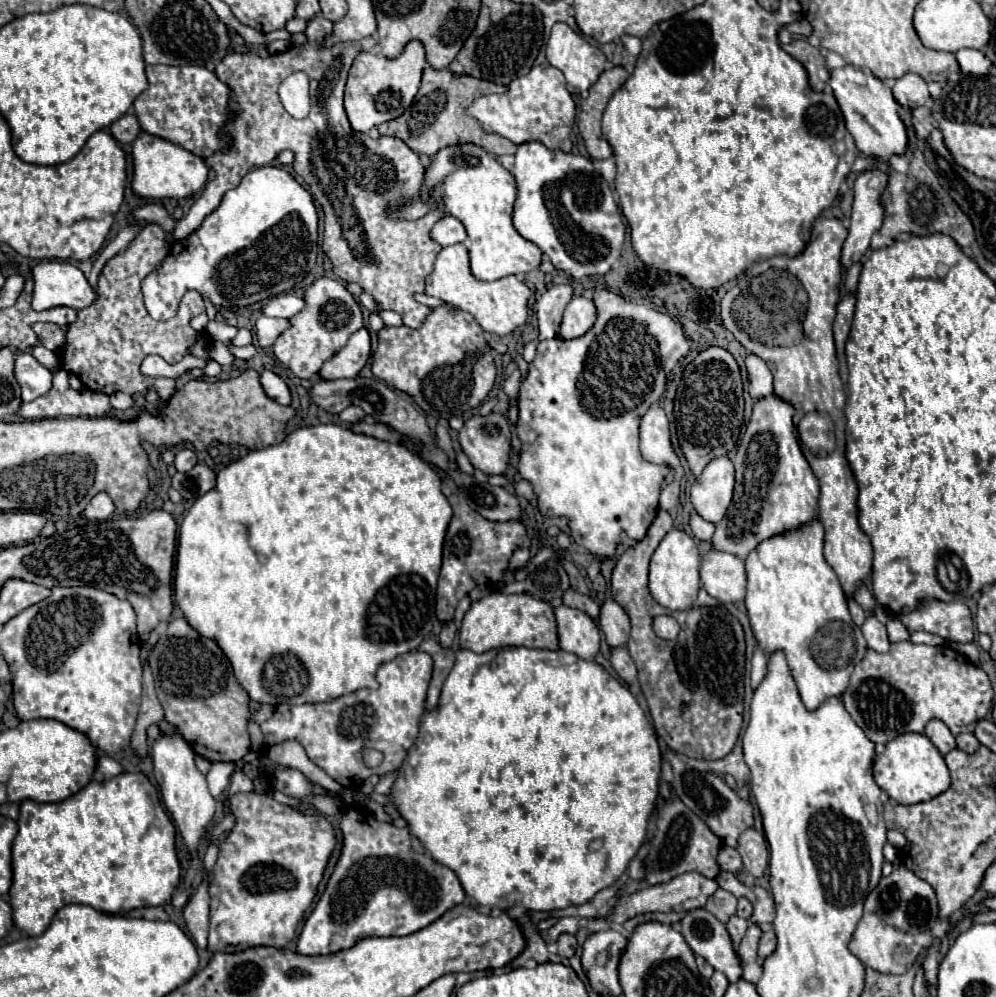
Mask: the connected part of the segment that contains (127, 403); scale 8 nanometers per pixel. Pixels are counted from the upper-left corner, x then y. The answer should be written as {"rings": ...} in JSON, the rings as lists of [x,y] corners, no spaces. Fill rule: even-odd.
{"rings":[[[112,393],[112,395],[110,395],[110,403],[112,403],[114,409],[118,409],[118,411],[126,411],[126,409],[134,407],[136,401],[134,401],[130,395],[126,395],[126,393]]]}

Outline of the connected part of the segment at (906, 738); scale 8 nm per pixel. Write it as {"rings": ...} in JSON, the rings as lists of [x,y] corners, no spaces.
{"rings":[[[904,733],[886,745],[886,751],[874,761],[874,781],[900,805],[914,805],[930,801],[950,787],[950,773],[940,751],[920,733]]]}

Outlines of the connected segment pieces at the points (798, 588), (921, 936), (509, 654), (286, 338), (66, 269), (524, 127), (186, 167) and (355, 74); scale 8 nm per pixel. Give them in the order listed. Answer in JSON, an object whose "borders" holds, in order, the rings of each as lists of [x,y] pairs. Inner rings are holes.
{"borders":[[[[816,519],[800,529],[762,541],[746,559],[748,593],[744,603],[754,637],[764,655],[772,655],[778,649],[784,651],[800,699],[808,711],[818,709],[830,697],[842,697],[842,691],[846,691],[850,681],[850,671],[854,671],[856,663],[864,659],[864,653],[868,649],[862,639],[862,633],[856,631],[856,625],[850,619],[846,595],[840,587],[840,581],[822,555],[822,543],[824,529],[822,523]]],[[[894,865],[894,871],[892,875],[888,877],[882,877],[880,883],[876,885],[876,889],[868,895],[866,903],[864,903],[864,915],[852,935],[852,941],[850,941],[850,951],[868,967],[880,971],[880,973],[906,973],[914,961],[918,959],[918,953],[920,949],[924,947],[930,947],[932,945],[932,925],[936,923],[936,915],[938,915],[938,901],[936,901],[936,895],[934,895],[934,889],[918,879],[912,871],[908,871],[904,865]]],[[[502,647],[490,649],[480,655],[470,649],[460,649],[456,653],[452,671],[442,685],[436,709],[426,711],[420,719],[418,739],[400,765],[390,793],[379,795],[372,792],[368,797],[376,799],[380,805],[394,805],[406,819],[410,835],[420,839],[434,861],[450,867],[456,873],[464,893],[478,905],[490,907],[494,911],[504,911],[514,905],[522,905],[528,911],[554,911],[590,901],[598,891],[612,885],[626,871],[630,859],[642,847],[648,831],[648,821],[658,797],[660,765],[660,747],[650,719],[640,709],[636,697],[628,691],[628,687],[608,675],[596,661],[584,661],[560,649],[548,651],[528,647]]],[[[320,277],[312,285],[308,285],[304,291],[304,303],[306,307],[288,319],[290,327],[280,333],[272,349],[276,359],[286,365],[296,377],[314,381],[318,379],[318,371],[326,363],[326,359],[338,353],[346,345],[348,337],[364,327],[364,317],[356,297],[340,281],[330,277]]],[[[42,261],[30,269],[30,275],[34,279],[34,311],[46,311],[52,307],[72,307],[80,311],[96,297],[84,273],[72,263]]],[[[550,63],[532,67],[530,73],[514,79],[508,85],[506,93],[478,97],[466,109],[466,115],[476,119],[484,127],[484,131],[498,133],[516,145],[538,141],[550,149],[558,149],[564,153],[570,153],[572,149],[570,133],[576,121],[576,103],[566,89],[564,75]]],[[[138,133],[136,141],[132,143],[132,163],[134,163],[134,177],[132,177],[132,191],[134,195],[158,201],[158,199],[182,199],[188,195],[198,193],[208,181],[208,167],[202,157],[192,155],[190,151],[154,137],[150,133]]],[[[410,41],[404,47],[402,55],[396,59],[386,59],[374,53],[358,53],[344,89],[344,107],[352,129],[368,133],[372,127],[378,127],[386,121],[400,117],[404,109],[410,107],[410,103],[418,93],[424,67],[426,67],[426,53],[420,41]]]]}

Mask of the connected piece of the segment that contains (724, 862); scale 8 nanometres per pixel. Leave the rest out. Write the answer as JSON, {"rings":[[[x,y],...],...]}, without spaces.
{"rings":[[[722,847],[720,855],[718,855],[718,865],[722,871],[732,871],[732,873],[740,873],[744,869],[744,863],[742,863],[738,851],[732,847]]]}

